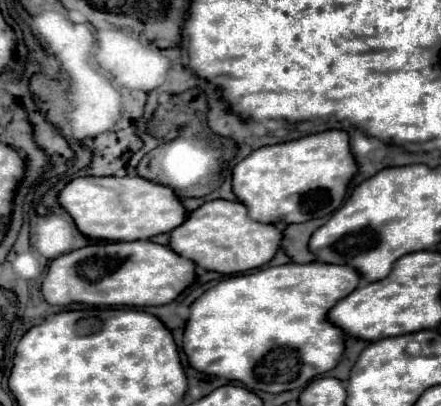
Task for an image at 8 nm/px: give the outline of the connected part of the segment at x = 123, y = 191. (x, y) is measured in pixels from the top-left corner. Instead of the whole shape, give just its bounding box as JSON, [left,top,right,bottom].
[57,177,187,241]

